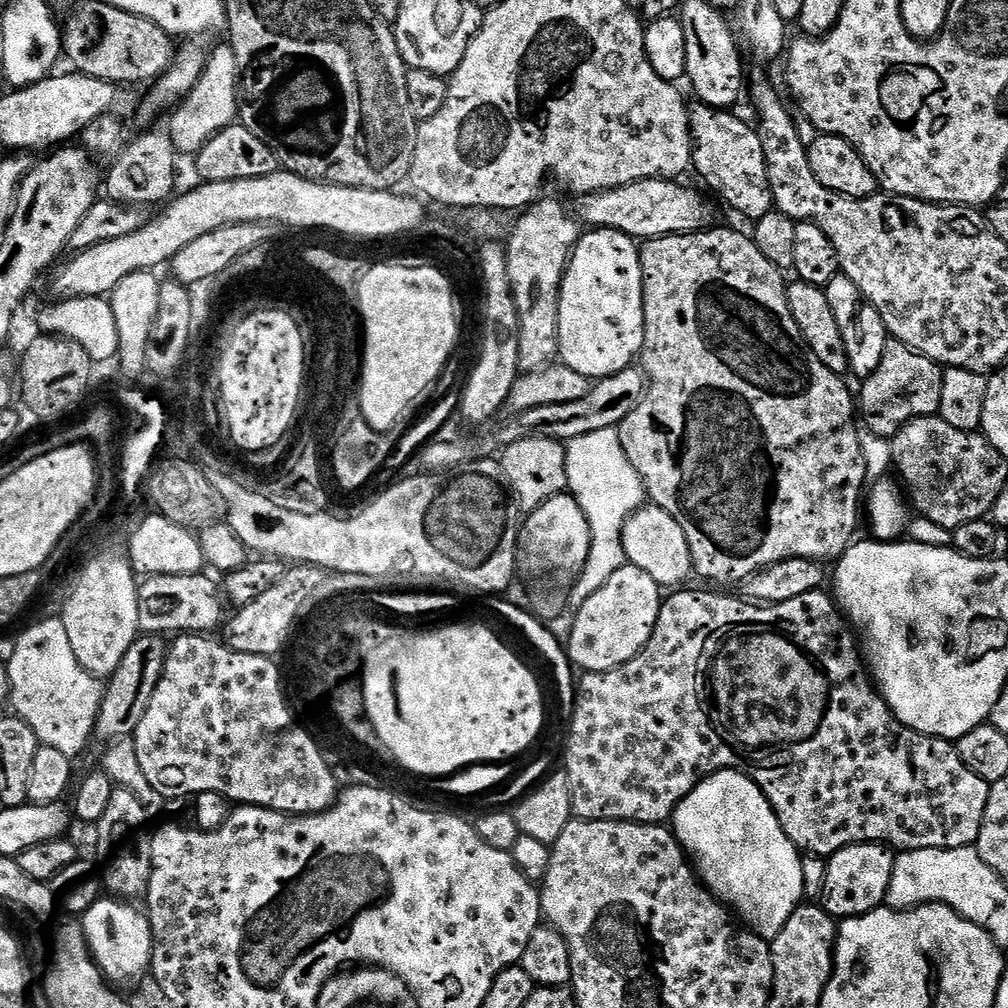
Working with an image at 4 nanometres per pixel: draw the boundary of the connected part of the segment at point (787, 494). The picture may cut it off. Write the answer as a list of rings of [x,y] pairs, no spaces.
[[[709,227],[703,232],[687,232],[685,236],[659,236],[653,240],[645,240],[639,245],[640,265],[642,266],[642,294],[644,295],[644,346],[640,349],[638,364],[648,378],[648,389],[642,398],[642,402],[638,402],[638,406],[634,411],[618,426],[622,450],[626,450],[626,458],[630,458],[630,466],[634,466],[634,470],[638,470],[638,474],[644,480],[644,490],[647,499],[651,503],[657,504],[662,510],[666,510],[666,514],[670,514],[674,518],[674,522],[678,522],[678,526],[682,526],[682,534],[686,534],[686,542],[690,546],[693,573],[697,577],[700,575],[702,579],[709,580],[712,583],[709,585],[712,586],[720,586],[716,584],[736,584],[739,580],[747,581],[756,572],[763,572],[771,564],[777,564],[783,560],[818,560],[821,562],[835,562],[839,560],[844,555],[846,549],[853,543],[854,537],[852,535],[856,532],[856,523],[859,520],[861,523],[862,497],[866,492],[864,480],[867,481],[869,479],[868,464],[864,461],[864,456],[860,452],[860,432],[858,428],[852,425],[852,416],[854,420],[853,389],[851,392],[844,385],[844,382],[846,382],[844,376],[839,376],[830,370],[826,370],[826,366],[822,366],[822,362],[818,362],[818,357],[814,354],[814,350],[810,350],[810,346],[806,346],[806,342],[802,338],[802,330],[798,330],[798,322],[794,322],[794,318],[790,314],[788,284],[786,279],[784,280],[785,273],[778,266],[774,266],[774,262],[768,261],[760,253],[751,235],[744,233],[743,236],[742,233],[735,232],[732,228],[716,227]]]

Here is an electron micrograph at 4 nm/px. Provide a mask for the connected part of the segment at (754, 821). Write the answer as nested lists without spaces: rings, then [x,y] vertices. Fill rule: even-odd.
[[[725,770],[716,772],[713,776],[705,776],[698,786],[694,786],[694,790],[690,790],[690,794],[686,794],[686,798],[682,798],[682,802],[676,808],[675,814],[672,815],[670,828],[676,839],[680,841],[680,847],[690,857],[691,863],[694,865],[694,871],[700,877],[704,887],[721,904],[731,909],[747,927],[751,928],[753,932],[756,932],[764,940],[770,942],[774,938],[778,938],[778,934],[782,934],[782,926],[786,926],[786,922],[790,922],[790,914],[794,914],[794,910],[801,907],[802,901],[805,899],[804,883],[802,882],[804,861],[800,849],[794,846],[794,842],[790,842],[786,830],[782,830],[782,826],[766,798],[766,794],[762,794],[760,787],[751,778],[735,770]]]

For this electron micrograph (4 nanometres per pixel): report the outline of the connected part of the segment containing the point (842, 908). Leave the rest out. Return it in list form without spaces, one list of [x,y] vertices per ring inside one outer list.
[[[851,844],[827,857],[826,882],[822,907],[833,918],[864,916],[881,907],[888,899],[888,887],[896,856],[882,844]]]

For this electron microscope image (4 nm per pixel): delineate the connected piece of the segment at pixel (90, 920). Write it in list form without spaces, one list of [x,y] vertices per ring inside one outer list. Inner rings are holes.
[[[101,898],[82,916],[88,949],[100,971],[116,986],[127,980],[139,981],[152,967],[152,927],[147,915],[141,909],[139,912],[136,906],[120,898]]]

